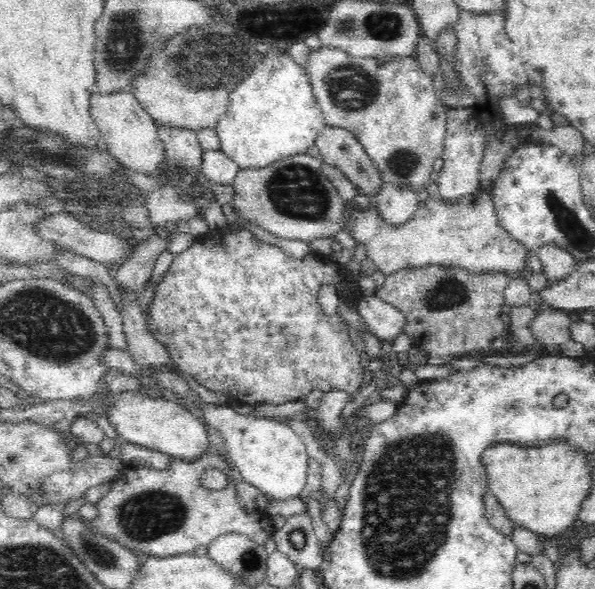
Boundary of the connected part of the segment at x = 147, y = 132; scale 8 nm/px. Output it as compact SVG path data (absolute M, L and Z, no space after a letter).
M132 91L110 94L93 93L91 115L106 151L123 167L150 176L165 162L166 149L160 140L157 124Z

